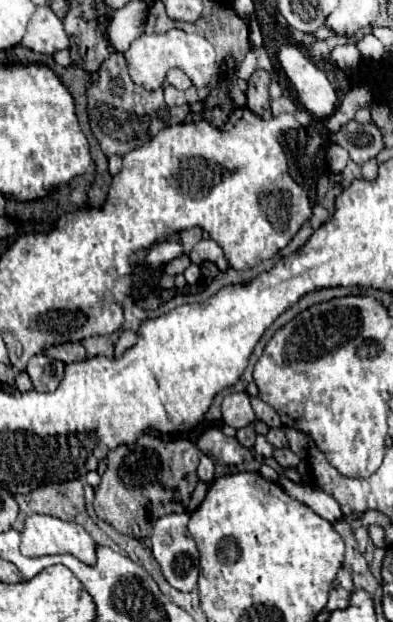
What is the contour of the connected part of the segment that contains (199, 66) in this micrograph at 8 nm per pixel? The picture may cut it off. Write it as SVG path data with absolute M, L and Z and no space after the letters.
M173 28L165 34L141 34L123 56L127 60L131 80L150 91L162 87L171 68L181 68L197 87L208 85L213 75L219 72L213 44L203 36L187 34L181 28Z

